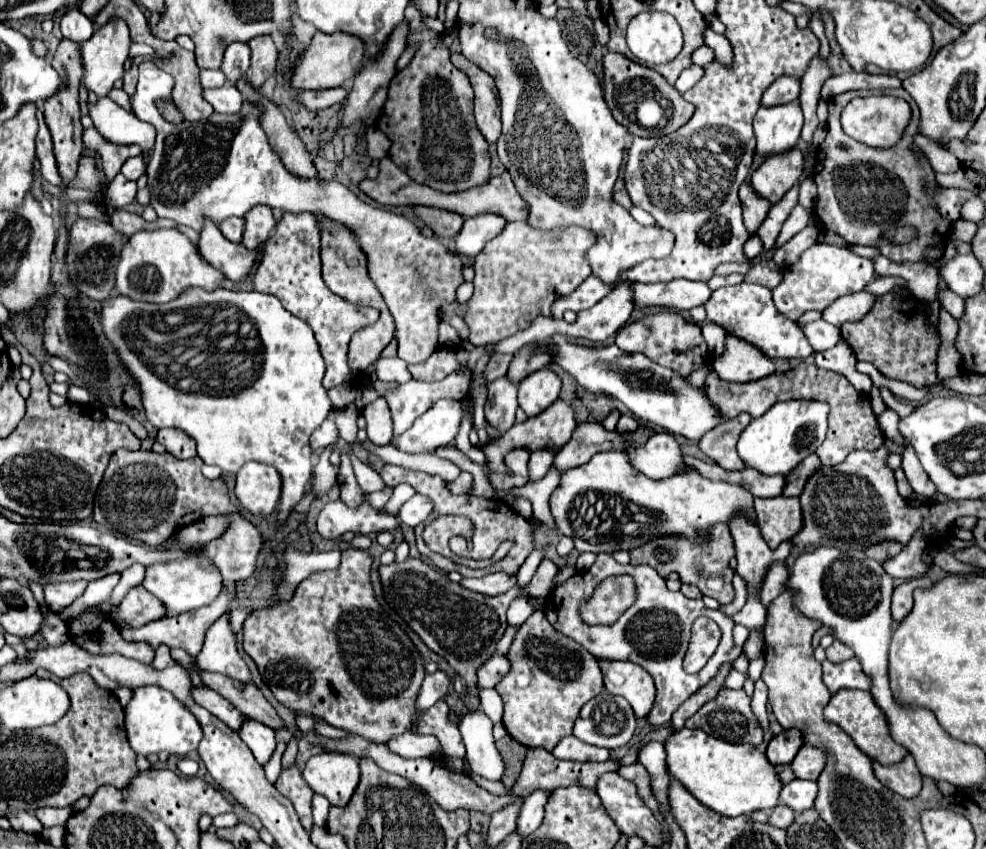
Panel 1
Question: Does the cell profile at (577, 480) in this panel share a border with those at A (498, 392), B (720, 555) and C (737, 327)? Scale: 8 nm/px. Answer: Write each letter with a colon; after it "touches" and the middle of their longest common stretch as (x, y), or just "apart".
A: apart
B: touches (680, 534)
C: apart

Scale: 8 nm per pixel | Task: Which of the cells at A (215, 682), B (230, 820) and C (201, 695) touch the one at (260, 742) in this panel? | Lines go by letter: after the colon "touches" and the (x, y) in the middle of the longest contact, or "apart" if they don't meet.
A: touches (261, 723)
B: apart
C: touches (242, 726)

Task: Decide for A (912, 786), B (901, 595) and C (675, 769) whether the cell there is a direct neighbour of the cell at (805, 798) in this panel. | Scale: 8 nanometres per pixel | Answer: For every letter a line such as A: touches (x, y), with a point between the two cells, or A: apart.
A: apart
B: apart
C: touches (779, 793)

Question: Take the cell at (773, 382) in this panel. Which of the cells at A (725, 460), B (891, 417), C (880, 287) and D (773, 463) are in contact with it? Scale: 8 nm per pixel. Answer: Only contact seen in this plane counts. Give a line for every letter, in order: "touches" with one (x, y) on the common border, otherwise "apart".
A: touches (739, 413)
B: touches (879, 427)
C: apart
D: touches (804, 399)

